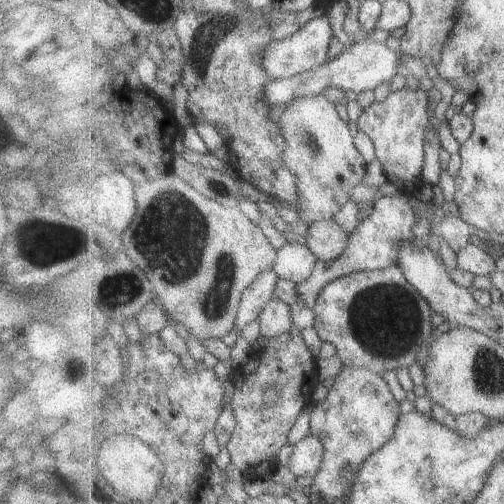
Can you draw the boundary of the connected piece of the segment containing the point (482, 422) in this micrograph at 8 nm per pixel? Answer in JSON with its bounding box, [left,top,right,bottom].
[432,406,491,438]

